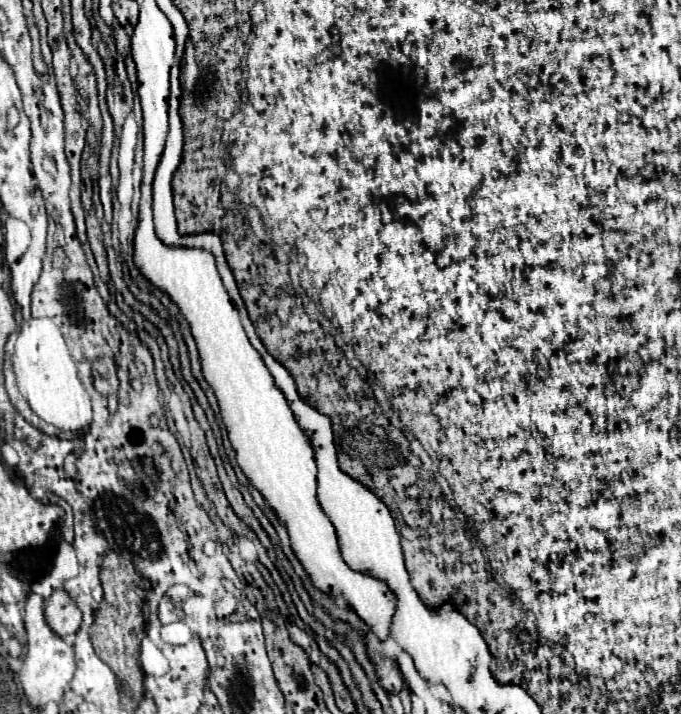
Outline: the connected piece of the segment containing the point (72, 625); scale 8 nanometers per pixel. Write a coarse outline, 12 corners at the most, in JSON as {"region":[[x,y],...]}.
{"region":[[63,588],[45,600],[45,618],[61,638],[75,634],[83,620]]}

